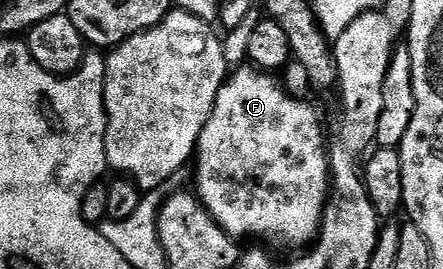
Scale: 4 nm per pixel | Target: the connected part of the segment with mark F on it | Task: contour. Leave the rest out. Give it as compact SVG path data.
M256 67L234 68L226 76L211 119L207 119L197 140L195 195L231 238L254 237L257 240L254 242L269 247L278 245L281 249L301 251L316 242L329 203L331 174L327 133L320 115L307 102L292 97L273 77L276 76Z

